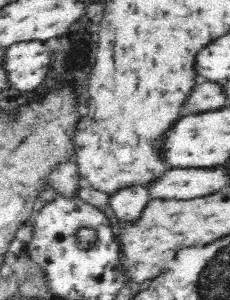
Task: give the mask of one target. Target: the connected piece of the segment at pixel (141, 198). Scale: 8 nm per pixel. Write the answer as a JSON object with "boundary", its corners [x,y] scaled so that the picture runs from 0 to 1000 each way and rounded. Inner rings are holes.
{"boundary":[[[583,620],[478,647],[474,680],[522,737],[578,747],[622,720],[648,670],[657,657],[643,623]]]}

